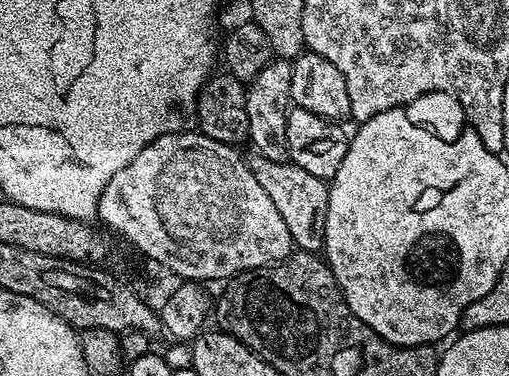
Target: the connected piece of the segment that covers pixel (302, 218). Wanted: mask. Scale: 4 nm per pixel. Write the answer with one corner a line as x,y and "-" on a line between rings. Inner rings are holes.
258,156
249,162
253,176
261,183
261,188
269,192
277,212
281,212
281,220
285,220
285,228
289,228
292,243
303,252
319,252
323,250
325,240
325,220
329,216
329,186
326,181
310,172
305,172
290,160
278,162

